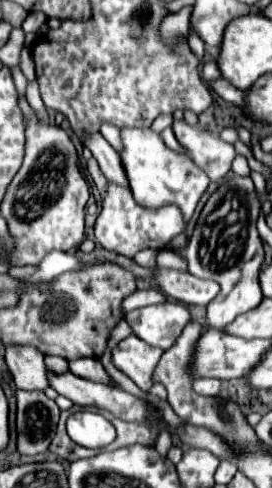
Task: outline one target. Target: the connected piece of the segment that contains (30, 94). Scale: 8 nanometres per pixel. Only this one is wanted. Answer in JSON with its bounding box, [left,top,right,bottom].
[27,78,49,122]

